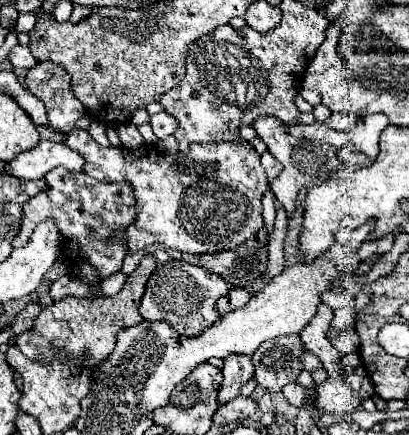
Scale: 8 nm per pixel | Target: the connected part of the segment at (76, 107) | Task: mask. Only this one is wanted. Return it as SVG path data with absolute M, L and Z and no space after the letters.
M39 61L27 71L25 87L43 101L49 123L65 135L85 113L85 105L73 95L69 73L63 65L57 65L53 61Z

